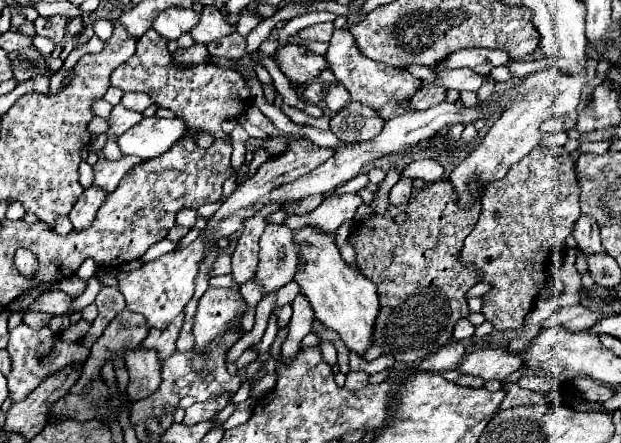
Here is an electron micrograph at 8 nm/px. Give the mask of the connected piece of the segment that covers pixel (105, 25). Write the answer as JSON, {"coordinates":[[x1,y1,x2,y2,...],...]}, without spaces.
{"coordinates":[[103,17,95,19,93,27,95,27,95,33,97,33,97,37,99,37,101,41,107,41,107,37,111,37,111,33,113,33,111,21,109,21,109,19,103,19]]}

